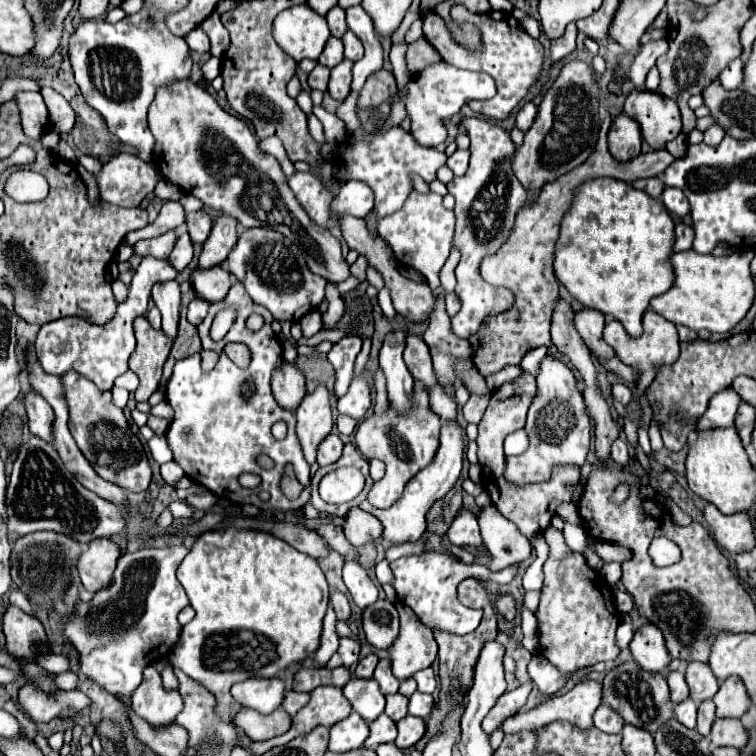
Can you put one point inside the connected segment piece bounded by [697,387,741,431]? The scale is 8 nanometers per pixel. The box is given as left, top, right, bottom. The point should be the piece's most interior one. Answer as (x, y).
(721, 413)

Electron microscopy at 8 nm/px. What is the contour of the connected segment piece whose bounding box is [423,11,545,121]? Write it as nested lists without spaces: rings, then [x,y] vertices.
[[[489,11],[489,13],[477,14],[481,21],[477,27],[482,32],[482,47],[478,50],[466,49],[459,45],[445,25],[445,21],[437,13],[429,13],[423,17],[423,33],[425,39],[437,49],[437,53],[443,57],[443,61],[459,69],[483,72],[491,75],[497,83],[497,95],[489,101],[477,101],[477,105],[471,105],[471,109],[487,119],[493,121],[505,121],[511,111],[521,103],[521,99],[529,93],[533,83],[539,79],[539,73],[543,69],[545,51],[543,45],[537,39],[531,39],[521,23],[505,11]]]

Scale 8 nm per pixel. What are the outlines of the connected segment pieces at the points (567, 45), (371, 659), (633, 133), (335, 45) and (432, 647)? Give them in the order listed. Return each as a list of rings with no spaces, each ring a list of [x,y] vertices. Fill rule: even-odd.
[[[569,23],[565,33],[559,39],[551,41],[551,57],[553,57],[553,61],[563,59],[567,53],[571,53],[575,49],[575,37],[577,37],[577,25]]]
[[[373,653],[367,655],[365,659],[359,661],[359,665],[357,665],[357,669],[355,669],[355,675],[361,677],[361,679],[373,677],[373,671],[375,671],[375,667],[377,667],[377,661],[379,661],[377,655],[373,655]]]
[[[621,113],[615,117],[609,129],[609,153],[617,161],[629,161],[641,153],[641,127],[629,115]]]
[[[331,37],[319,57],[319,63],[325,65],[325,67],[335,67],[337,63],[343,61],[343,41],[337,39],[337,37]]]
[[[401,601],[395,607],[401,617],[401,631],[389,647],[389,659],[393,675],[399,681],[405,681],[413,673],[431,667],[437,657],[437,643],[433,631],[429,631],[429,627],[425,627],[409,607]]]

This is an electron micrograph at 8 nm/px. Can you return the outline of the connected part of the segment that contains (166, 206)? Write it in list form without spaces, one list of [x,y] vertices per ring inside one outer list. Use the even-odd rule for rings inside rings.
[[[167,201],[167,203],[163,203],[157,219],[151,225],[147,225],[143,229],[137,229],[137,231],[131,231],[129,235],[125,235],[125,243],[135,245],[141,239],[151,239],[151,237],[163,235],[167,231],[173,231],[173,229],[181,227],[183,223],[185,223],[183,205],[177,203],[177,201]]]

